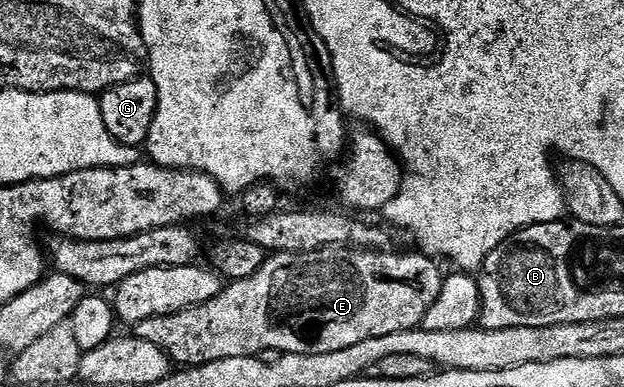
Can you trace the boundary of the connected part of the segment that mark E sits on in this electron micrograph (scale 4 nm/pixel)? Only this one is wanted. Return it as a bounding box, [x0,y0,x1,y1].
[135,246,443,366]

